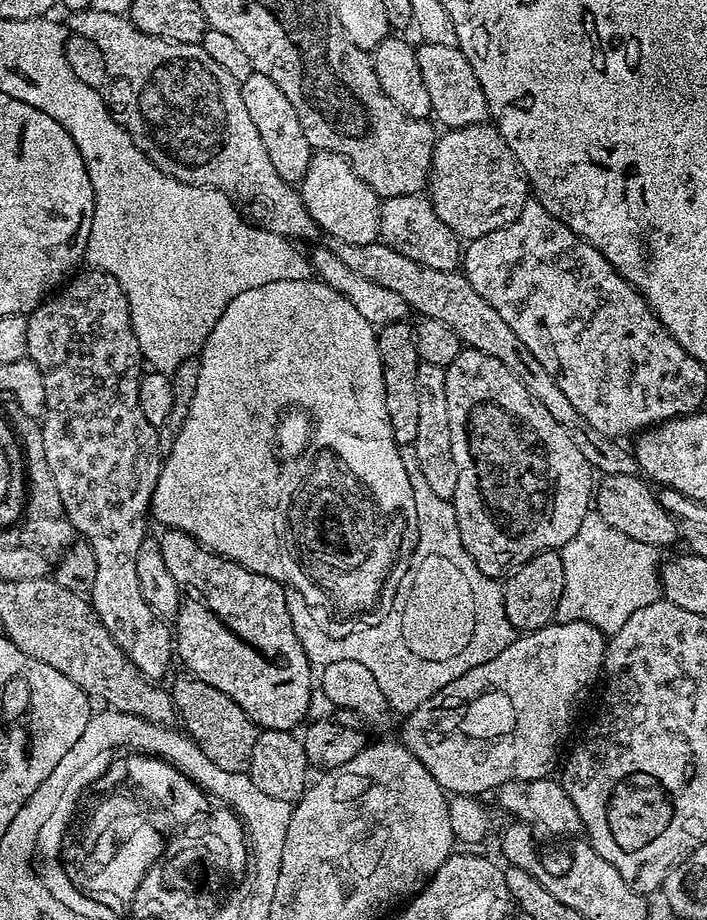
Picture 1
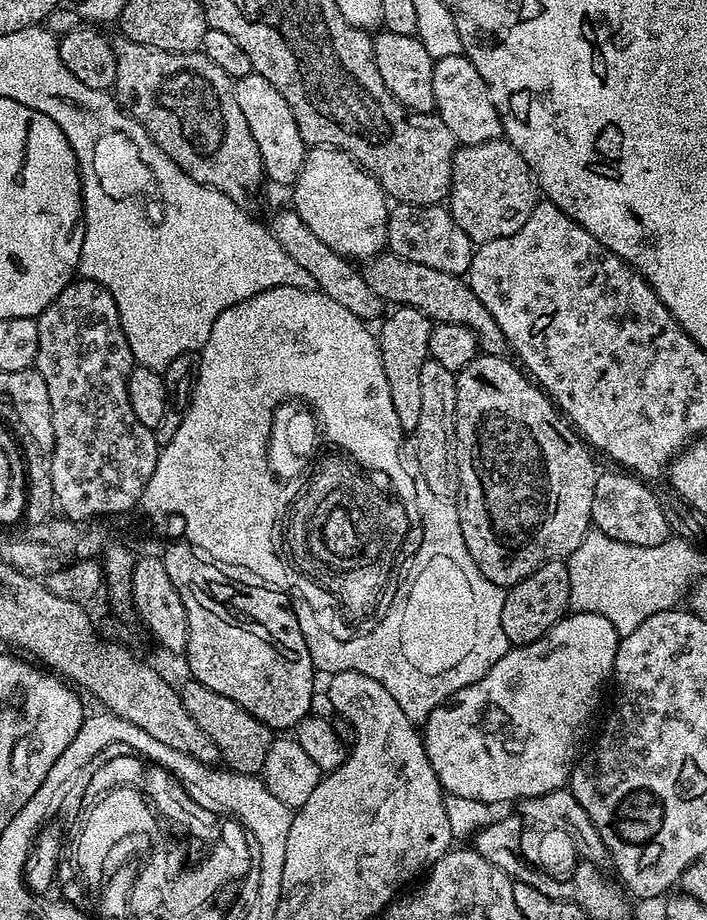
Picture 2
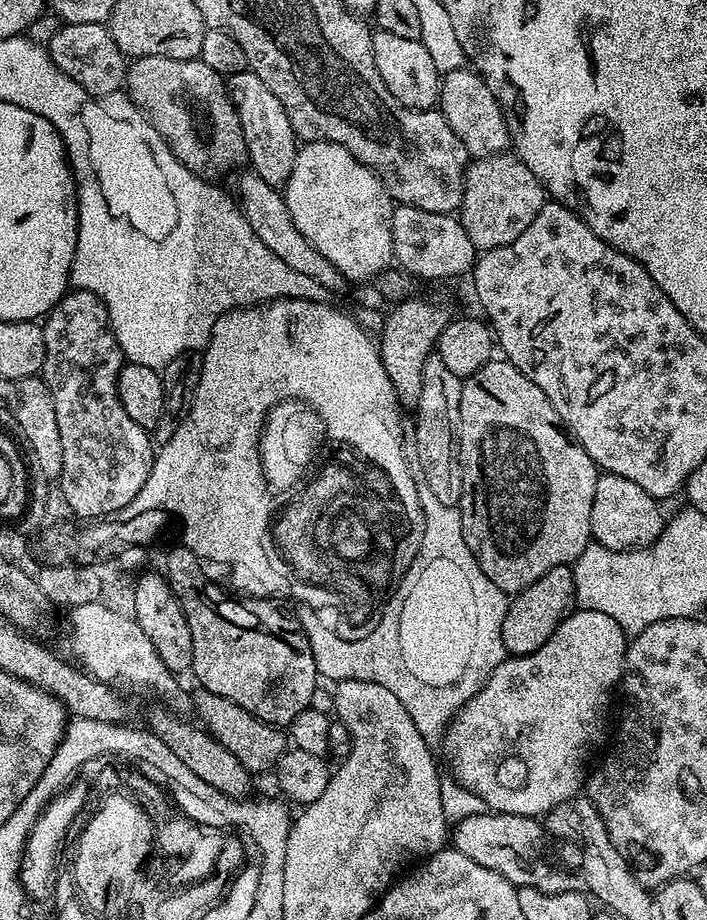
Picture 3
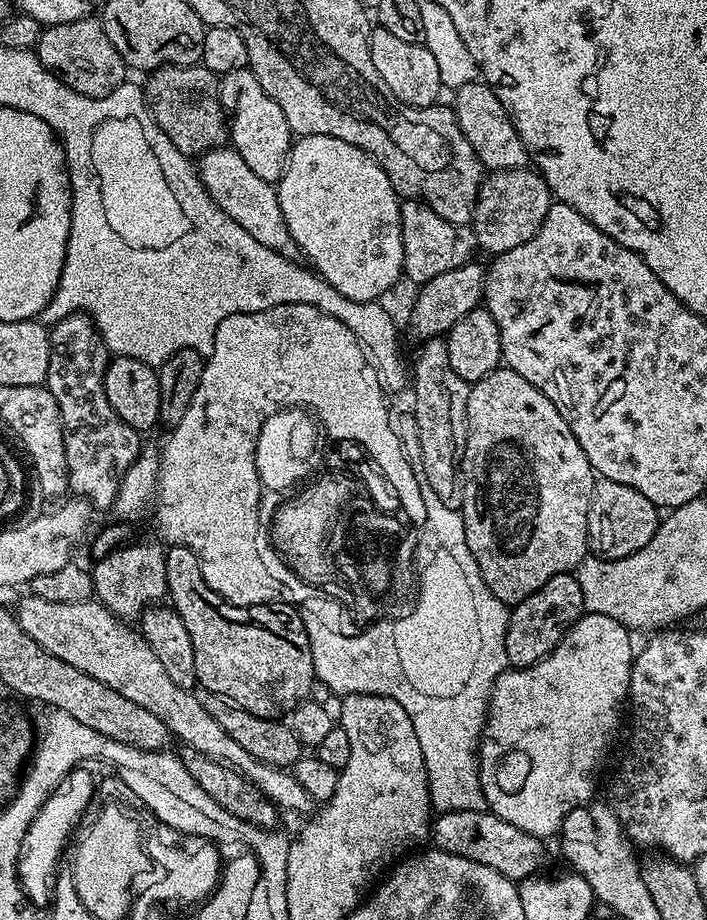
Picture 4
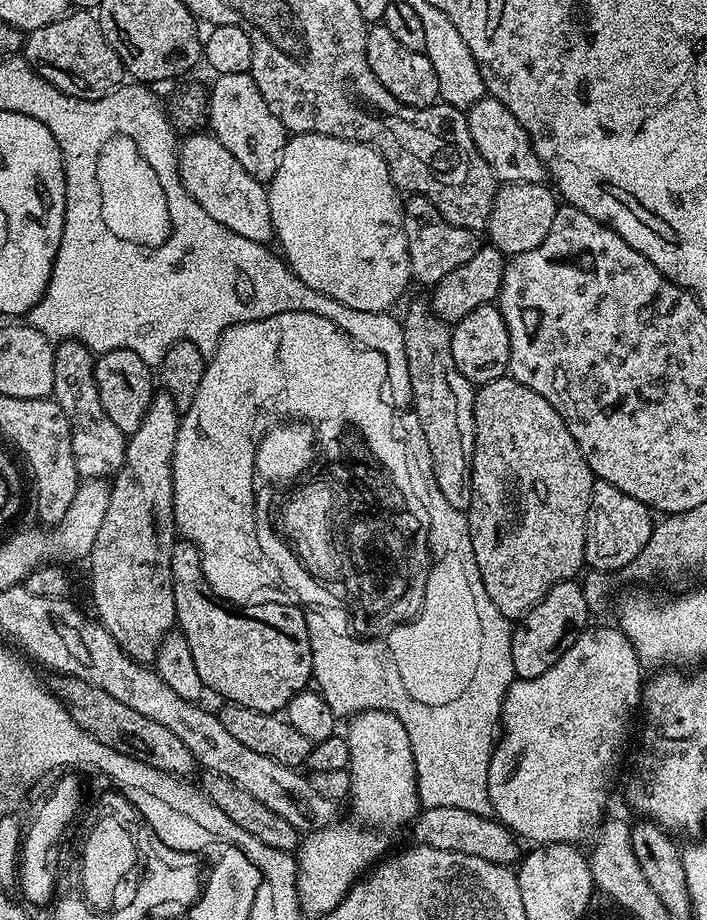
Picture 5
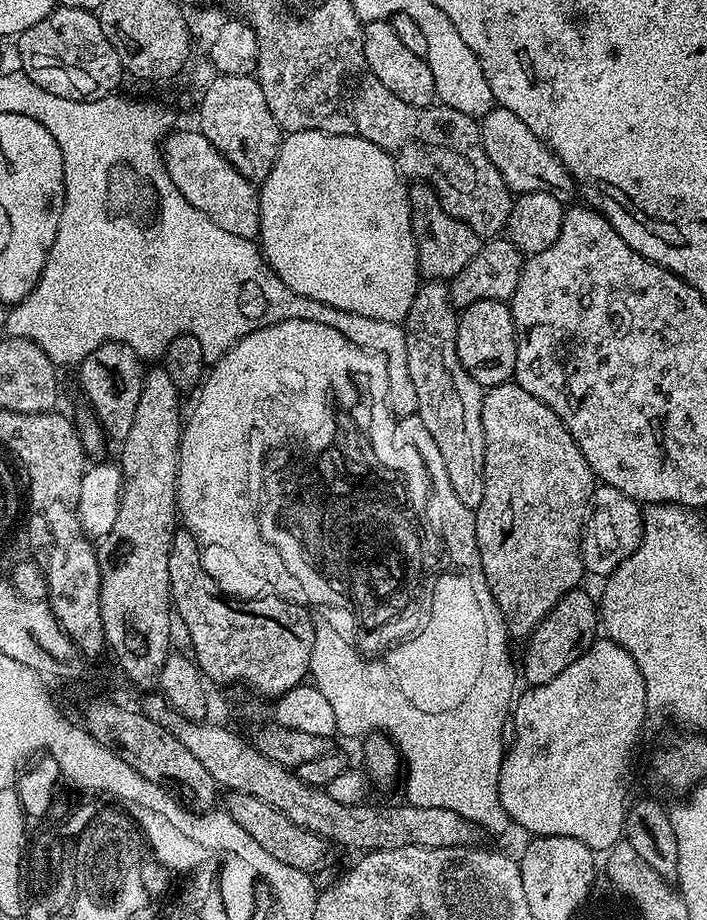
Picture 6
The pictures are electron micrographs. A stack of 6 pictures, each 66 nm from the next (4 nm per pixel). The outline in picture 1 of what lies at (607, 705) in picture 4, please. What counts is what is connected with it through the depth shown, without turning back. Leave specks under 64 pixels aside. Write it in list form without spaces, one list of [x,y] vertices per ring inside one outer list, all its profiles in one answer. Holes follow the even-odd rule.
[[[553,622],[533,632],[517,635],[510,642],[510,646],[506,646],[506,650],[502,650],[502,654],[490,658],[490,662],[482,662],[478,666],[474,666],[474,670],[468,670],[466,674],[462,674],[462,678],[454,678],[454,682],[450,682],[450,686],[438,690],[438,694],[434,694],[426,702],[422,702],[422,706],[407,713],[403,717],[404,725],[400,728],[400,736],[398,735],[399,743],[404,744],[406,750],[410,750],[410,754],[414,754],[414,758],[418,758],[418,762],[422,762],[422,766],[426,766],[426,770],[430,770],[434,782],[438,782],[438,786],[448,794],[476,798],[480,796],[479,792],[491,793],[506,782],[549,779],[557,771],[558,761],[561,759],[560,747],[563,746],[564,739],[568,736],[568,727],[572,724],[572,715],[575,714],[580,699],[583,698],[584,692],[590,691],[592,687],[595,689],[601,679],[604,671],[605,647],[604,633],[586,623]]]

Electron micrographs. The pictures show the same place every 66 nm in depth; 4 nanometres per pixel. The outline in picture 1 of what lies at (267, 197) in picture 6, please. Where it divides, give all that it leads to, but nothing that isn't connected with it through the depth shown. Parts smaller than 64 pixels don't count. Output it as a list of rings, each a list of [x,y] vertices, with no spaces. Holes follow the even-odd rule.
[[[327,150],[317,151],[298,185],[298,191],[321,233],[331,239],[351,244],[370,244],[379,237],[381,197],[366,186],[362,178],[358,178],[352,163],[345,156]]]

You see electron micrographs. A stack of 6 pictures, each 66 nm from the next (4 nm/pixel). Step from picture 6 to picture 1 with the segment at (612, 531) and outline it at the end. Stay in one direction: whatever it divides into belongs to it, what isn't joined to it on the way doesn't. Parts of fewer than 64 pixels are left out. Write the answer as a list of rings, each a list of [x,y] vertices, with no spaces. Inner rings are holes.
[[[605,475],[600,481],[594,492],[595,515],[610,522],[610,526],[614,526],[614,530],[626,534],[626,538],[634,538],[634,542],[646,542],[657,546],[672,544],[675,540],[677,542],[678,533],[675,517],[663,508],[657,493],[639,475]]]

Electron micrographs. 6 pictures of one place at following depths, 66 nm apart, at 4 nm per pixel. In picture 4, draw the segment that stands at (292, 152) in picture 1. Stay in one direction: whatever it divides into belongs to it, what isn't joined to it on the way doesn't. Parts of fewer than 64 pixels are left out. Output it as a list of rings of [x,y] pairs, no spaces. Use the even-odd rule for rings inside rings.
[[[249,67],[223,73],[219,81],[220,101],[230,117],[231,147],[242,154],[242,162],[246,162],[258,178],[266,178],[266,182],[276,184],[284,173],[288,152],[294,143],[294,133],[286,122],[286,114],[282,114],[282,106],[262,90],[262,82],[258,82]]]

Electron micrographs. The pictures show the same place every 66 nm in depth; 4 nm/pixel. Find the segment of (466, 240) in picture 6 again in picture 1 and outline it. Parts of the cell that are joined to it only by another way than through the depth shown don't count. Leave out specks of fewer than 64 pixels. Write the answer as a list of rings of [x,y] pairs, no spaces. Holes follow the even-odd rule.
[[[424,194],[387,197],[380,206],[379,239],[423,267],[455,272],[462,264],[460,237],[450,230],[450,226],[446,226],[446,222],[442,222],[442,218],[438,218],[431,199]]]

